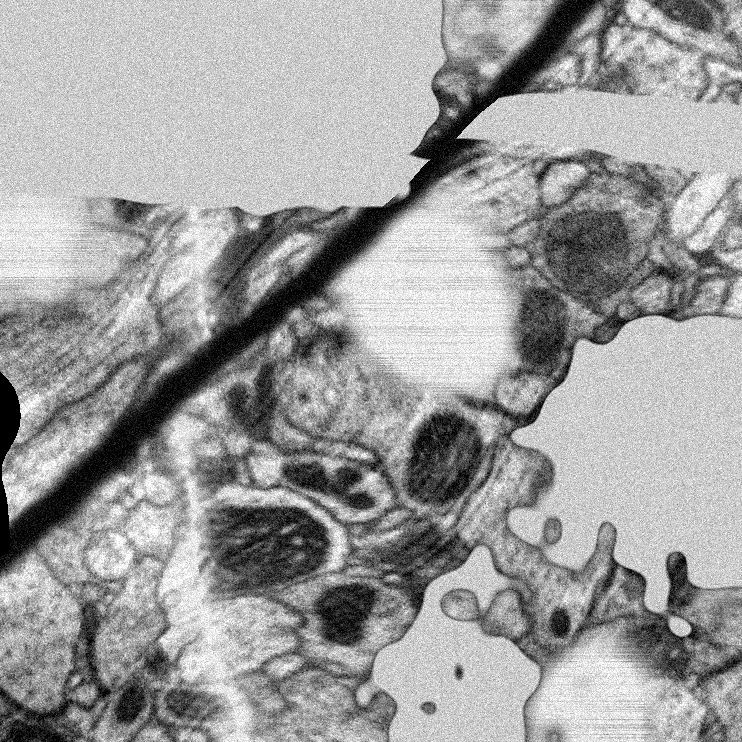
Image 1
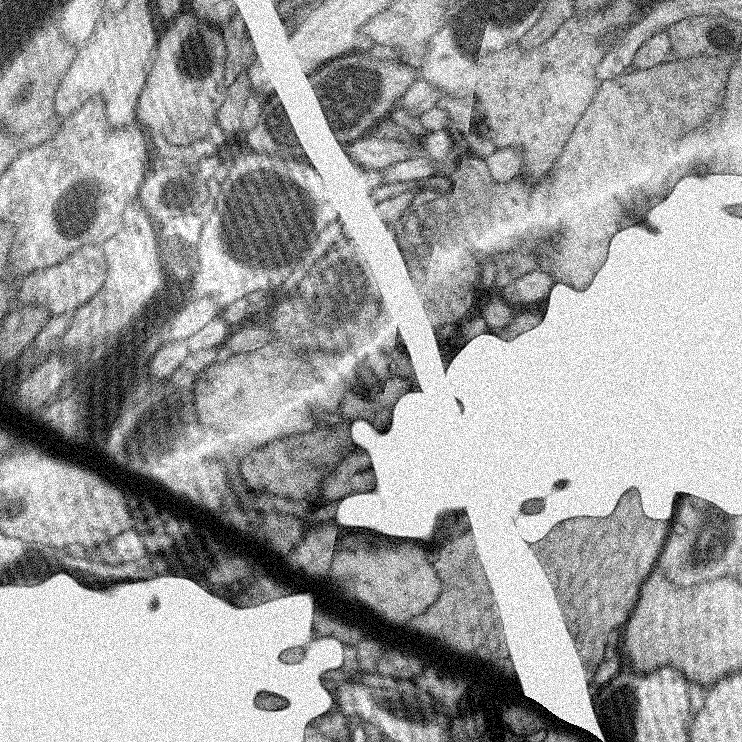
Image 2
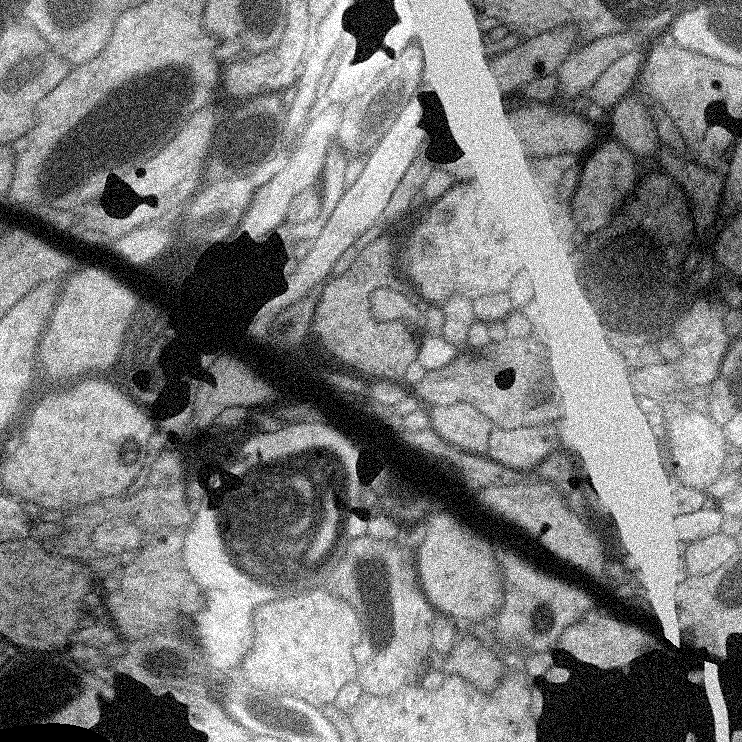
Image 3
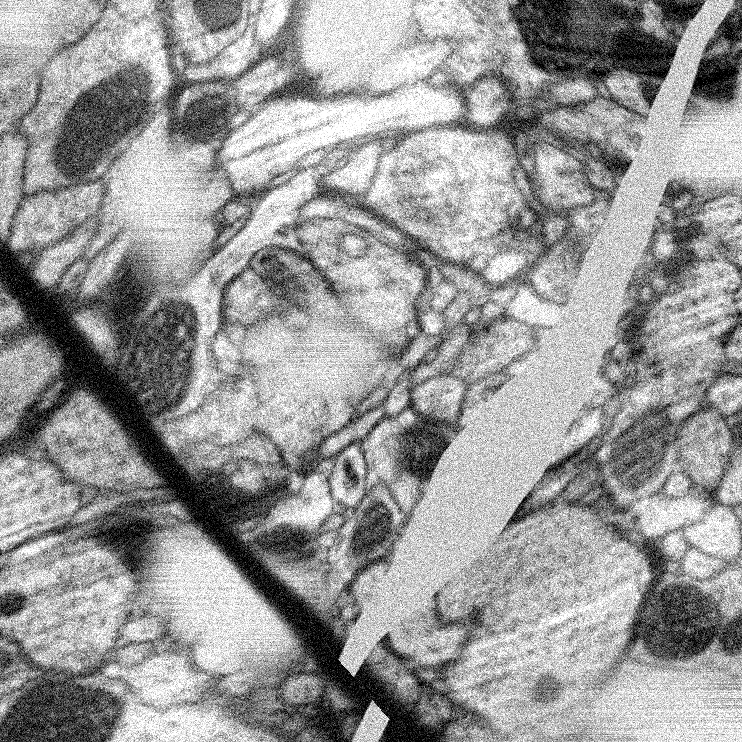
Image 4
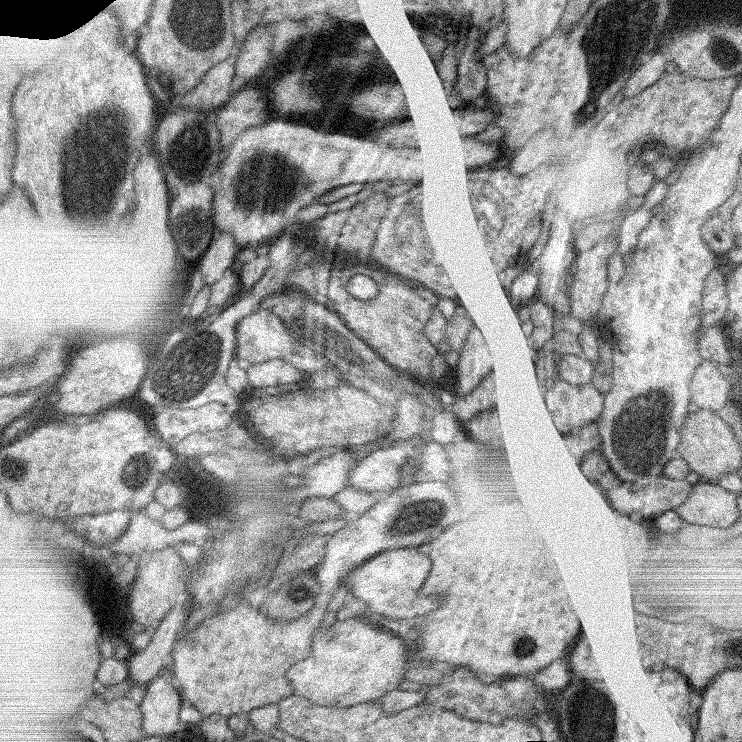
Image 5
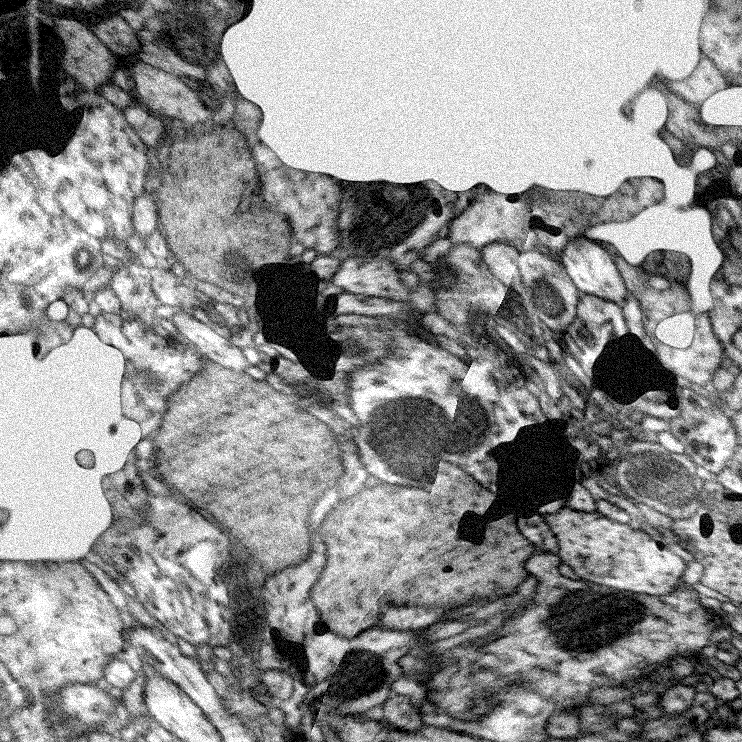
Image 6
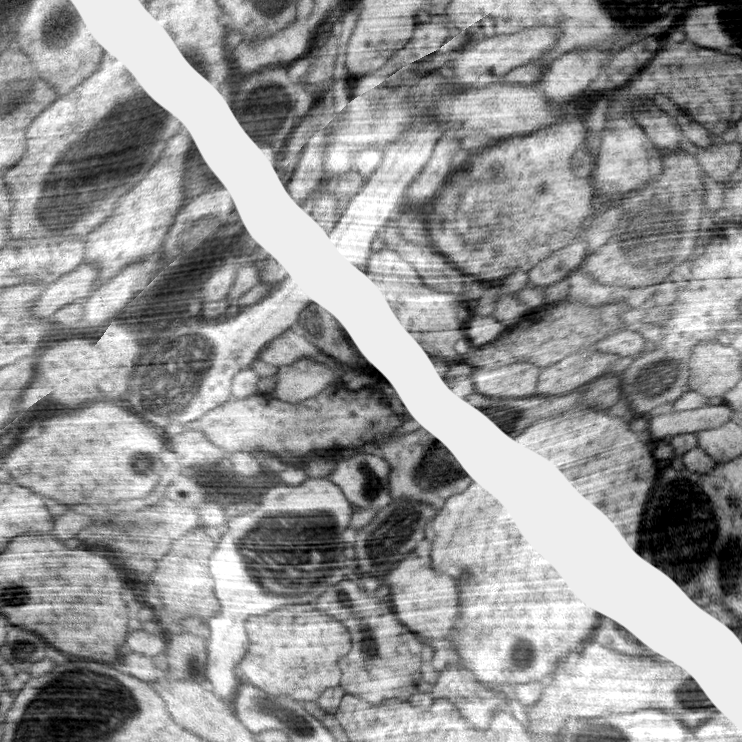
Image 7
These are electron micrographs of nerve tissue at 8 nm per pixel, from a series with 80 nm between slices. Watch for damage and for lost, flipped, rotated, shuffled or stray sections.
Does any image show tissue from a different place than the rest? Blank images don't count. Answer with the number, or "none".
6

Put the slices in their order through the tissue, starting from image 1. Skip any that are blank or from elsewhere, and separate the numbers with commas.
1, 3, 7, 4, 5, 2

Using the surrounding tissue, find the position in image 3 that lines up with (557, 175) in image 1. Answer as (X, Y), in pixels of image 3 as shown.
(596, 177)

